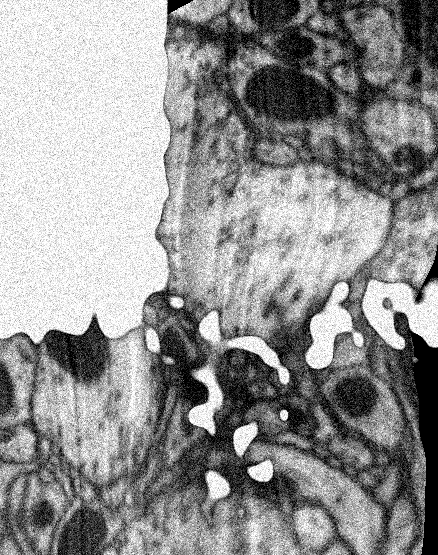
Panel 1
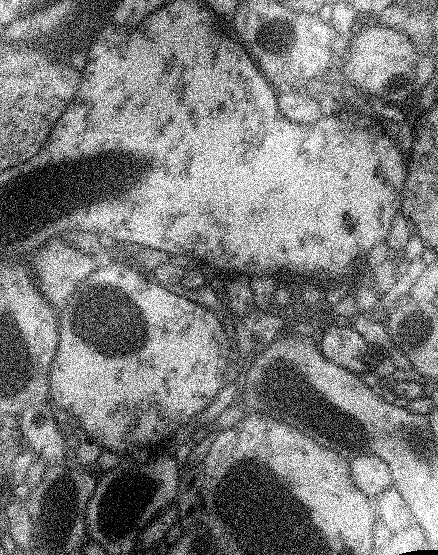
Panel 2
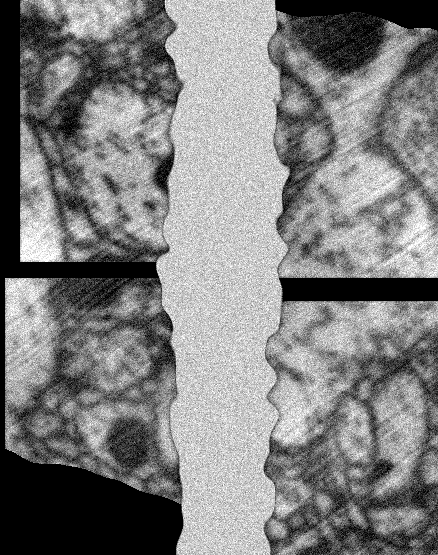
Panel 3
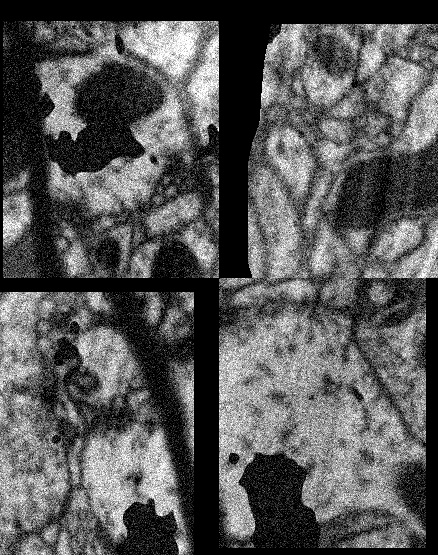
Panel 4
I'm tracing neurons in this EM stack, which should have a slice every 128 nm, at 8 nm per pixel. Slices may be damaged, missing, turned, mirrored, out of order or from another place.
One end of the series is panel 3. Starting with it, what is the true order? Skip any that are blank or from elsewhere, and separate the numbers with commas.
3, 4, 2, 1

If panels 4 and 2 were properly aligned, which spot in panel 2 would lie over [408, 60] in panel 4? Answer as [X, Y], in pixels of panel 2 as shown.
[341, 321]

